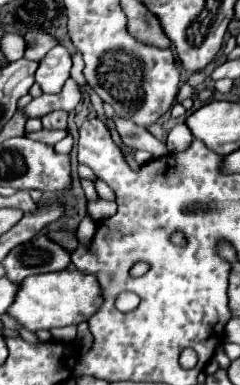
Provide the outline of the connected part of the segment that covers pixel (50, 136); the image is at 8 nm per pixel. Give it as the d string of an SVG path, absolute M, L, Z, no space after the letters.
M42 129L42 131L30 133L30 135L26 135L26 137L36 139L36 141L42 141L42 143L46 143L46 145L56 145L56 143L62 141L66 135L68 135L68 131L48 131L48 129Z

